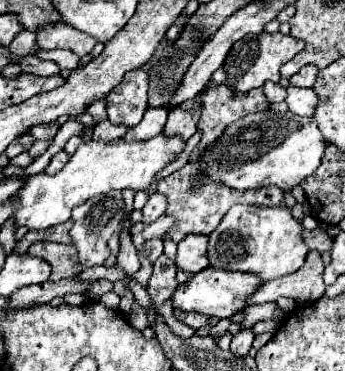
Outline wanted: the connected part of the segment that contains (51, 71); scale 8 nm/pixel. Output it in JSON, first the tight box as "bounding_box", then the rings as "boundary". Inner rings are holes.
{"bounding_box":[19,57,61,77],"boundary":[[[23,57],[23,61],[19,61],[19,65],[23,67],[25,73],[33,73],[33,75],[41,75],[41,77],[51,77],[51,75],[57,75],[61,69],[55,61],[41,61],[39,57]],[[33,67],[33,69],[29,69]]]}

